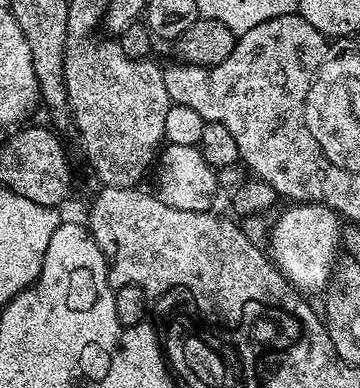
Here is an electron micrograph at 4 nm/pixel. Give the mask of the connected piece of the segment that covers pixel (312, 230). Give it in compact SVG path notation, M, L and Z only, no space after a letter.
M296 203L276 221L272 229L270 256L277 269L295 289L305 295L327 290L342 249L342 221L333 209L325 205Z

